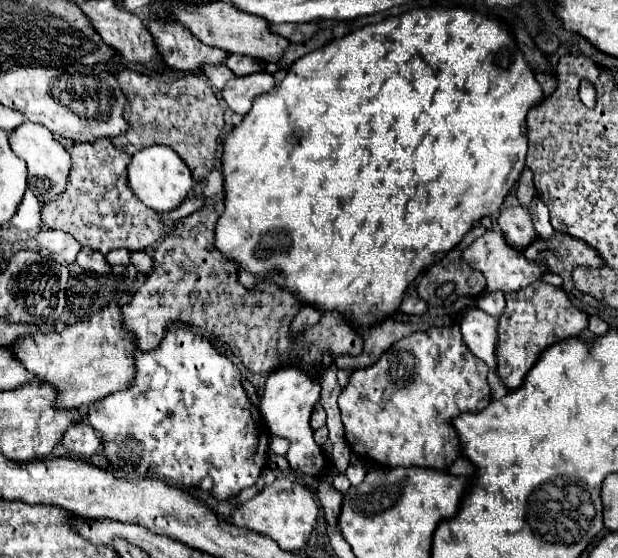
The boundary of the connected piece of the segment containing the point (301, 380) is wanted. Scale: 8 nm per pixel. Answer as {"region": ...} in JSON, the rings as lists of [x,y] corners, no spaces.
{"region":[[[280,368],[278,372],[272,372],[266,380],[266,388],[260,400],[260,412],[264,416],[264,422],[270,430],[270,434],[286,438],[290,442],[286,460],[290,468],[300,470],[308,476],[322,476],[330,468],[330,460],[322,452],[322,448],[312,438],[310,428],[310,414],[314,404],[320,400],[320,386],[316,380],[312,380],[308,374],[304,374],[300,368]]]}

